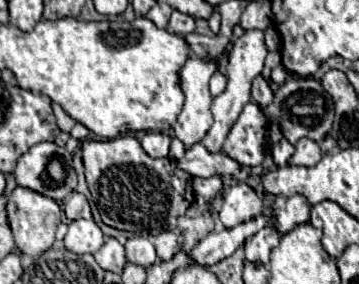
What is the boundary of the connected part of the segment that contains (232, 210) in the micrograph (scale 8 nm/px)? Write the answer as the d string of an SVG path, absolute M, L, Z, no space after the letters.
M247 183L233 185L221 201L219 219L225 227L235 227L243 221L249 221L263 211L263 201Z

